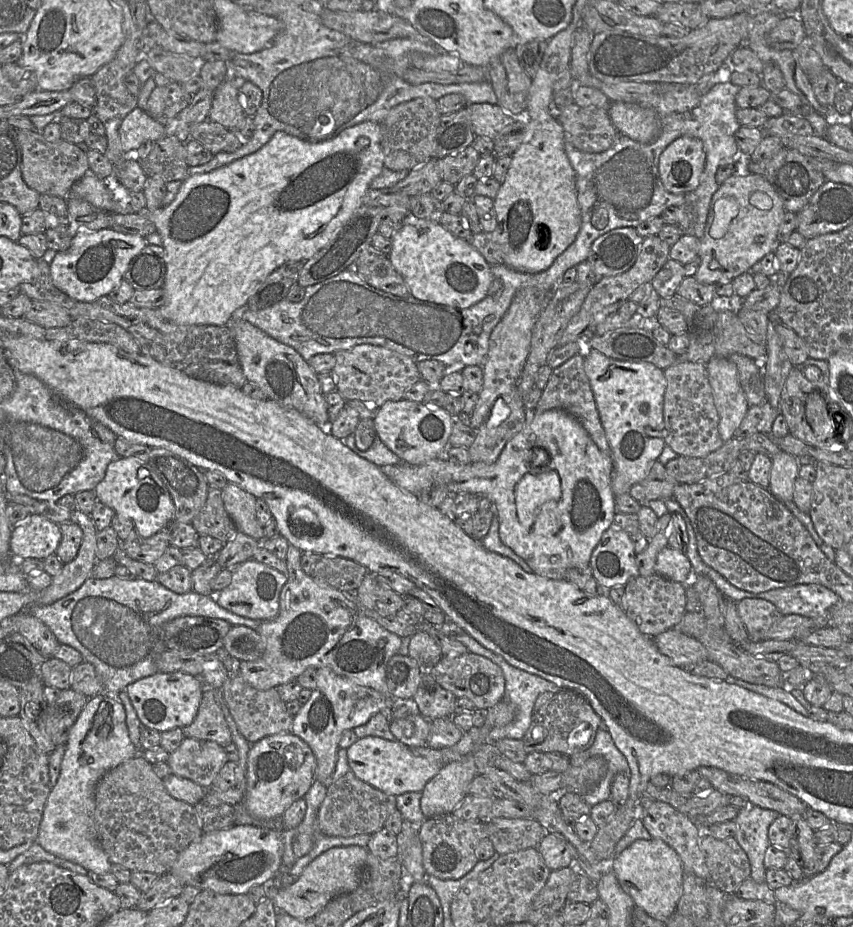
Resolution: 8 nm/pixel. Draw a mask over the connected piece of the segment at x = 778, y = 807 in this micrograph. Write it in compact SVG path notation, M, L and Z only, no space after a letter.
M702 766L696 769L702 778L707 779L714 789L726 794L727 796L740 796L755 806L770 809L780 815L792 818L794 815L806 816L808 806L796 796L786 790L766 781L757 780L748 776L728 773L724 770Z

